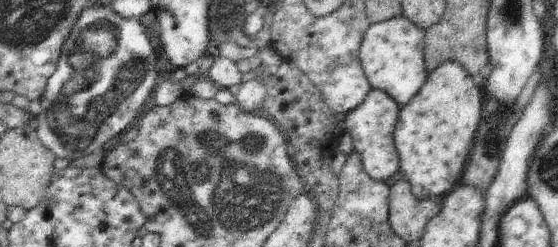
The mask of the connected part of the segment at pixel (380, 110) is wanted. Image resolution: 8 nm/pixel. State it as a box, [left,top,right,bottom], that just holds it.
[340,88,401,182]

